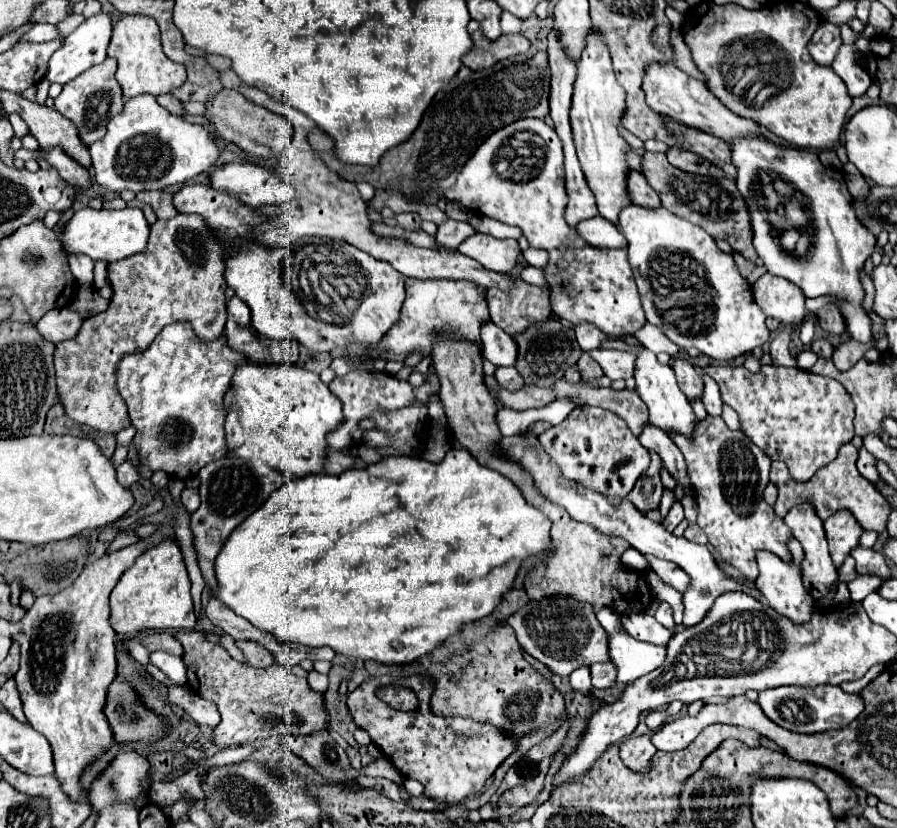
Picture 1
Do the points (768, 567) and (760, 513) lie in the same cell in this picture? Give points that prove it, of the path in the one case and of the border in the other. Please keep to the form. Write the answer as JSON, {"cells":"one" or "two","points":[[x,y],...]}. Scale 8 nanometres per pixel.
{"cells":"two","points":[[754,582],[759,578],[756,556],[760,552],[771,552],[783,561],[790,563],[792,555],[786,543],[793,538]]}

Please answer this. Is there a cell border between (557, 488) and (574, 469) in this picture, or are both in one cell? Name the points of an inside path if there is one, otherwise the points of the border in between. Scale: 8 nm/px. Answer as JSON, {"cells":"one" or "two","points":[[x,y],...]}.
{"cells":"two","points":[[554,463],[554,466],[558,467],[558,474],[561,474],[562,478],[568,479],[570,482],[578,483],[578,486],[585,487]]}

